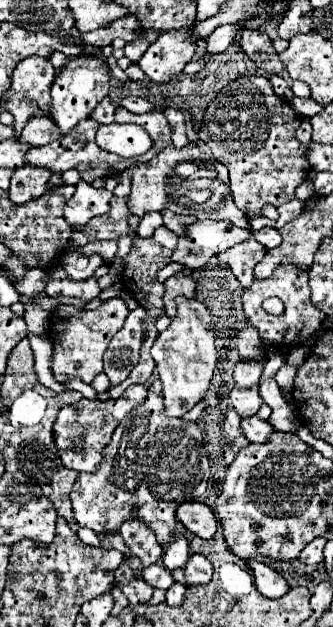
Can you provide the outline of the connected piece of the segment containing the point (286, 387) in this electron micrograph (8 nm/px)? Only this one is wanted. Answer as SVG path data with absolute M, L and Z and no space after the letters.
M284 365L284 367L276 373L276 383L280 385L282 393L284 393L284 391L288 391L288 393L292 391L294 375L296 375L296 367L292 367L292 365Z

